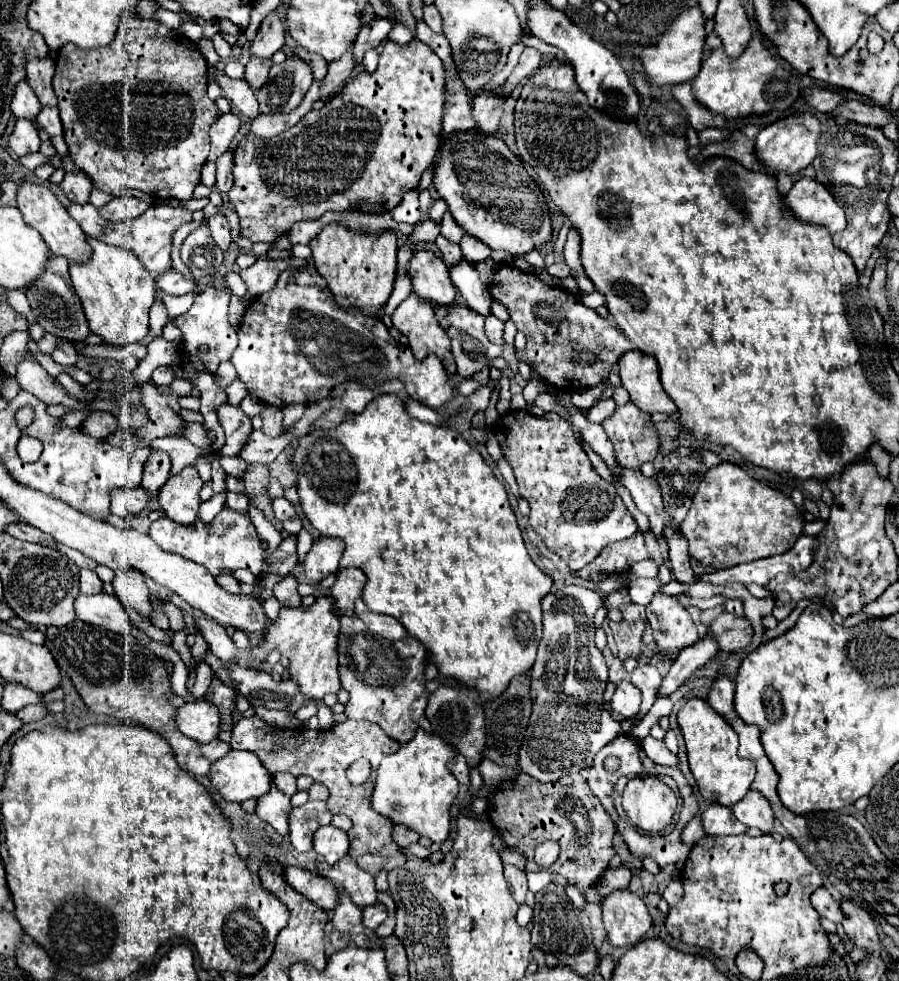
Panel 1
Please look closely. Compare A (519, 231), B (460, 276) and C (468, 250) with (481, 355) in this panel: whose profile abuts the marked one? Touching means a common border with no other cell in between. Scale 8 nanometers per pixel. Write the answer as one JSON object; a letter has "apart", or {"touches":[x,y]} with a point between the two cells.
{"A":"apart","B":{"touches":[474,311]},"C":"apart"}

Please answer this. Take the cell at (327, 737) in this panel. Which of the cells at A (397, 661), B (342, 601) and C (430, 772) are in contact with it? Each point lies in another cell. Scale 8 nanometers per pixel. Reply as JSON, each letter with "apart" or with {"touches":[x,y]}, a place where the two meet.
{"A":{"touches":[377,725]},"B":"apart","C":{"touches":[373,808]}}

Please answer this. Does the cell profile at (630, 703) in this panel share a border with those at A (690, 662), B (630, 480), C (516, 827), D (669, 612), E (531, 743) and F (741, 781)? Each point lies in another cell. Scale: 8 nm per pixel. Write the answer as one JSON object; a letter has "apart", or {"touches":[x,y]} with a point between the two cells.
{"A":"apart","B":"apart","C":"apart","D":"apart","E":{"touches":[614,715]},"F":"apart"}

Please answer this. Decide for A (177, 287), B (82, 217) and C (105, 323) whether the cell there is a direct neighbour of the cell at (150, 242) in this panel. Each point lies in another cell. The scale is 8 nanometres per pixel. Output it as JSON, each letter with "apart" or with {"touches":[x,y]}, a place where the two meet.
{"A":{"touches":[163,274]},"B":{"touches":[103,229]},"C":{"touches":[131,253]}}

